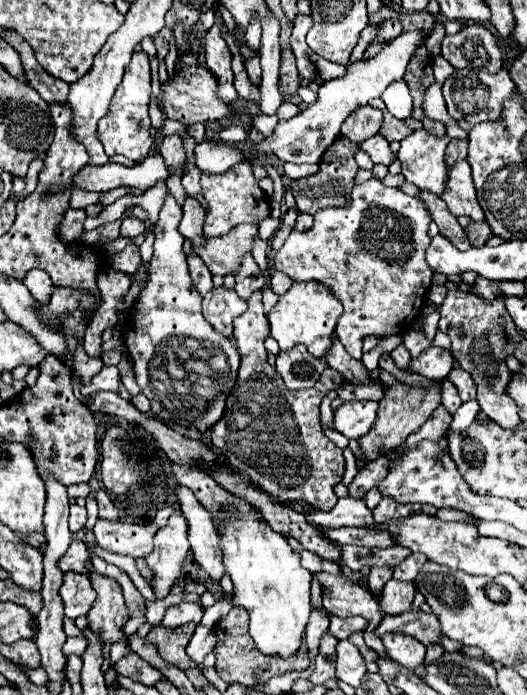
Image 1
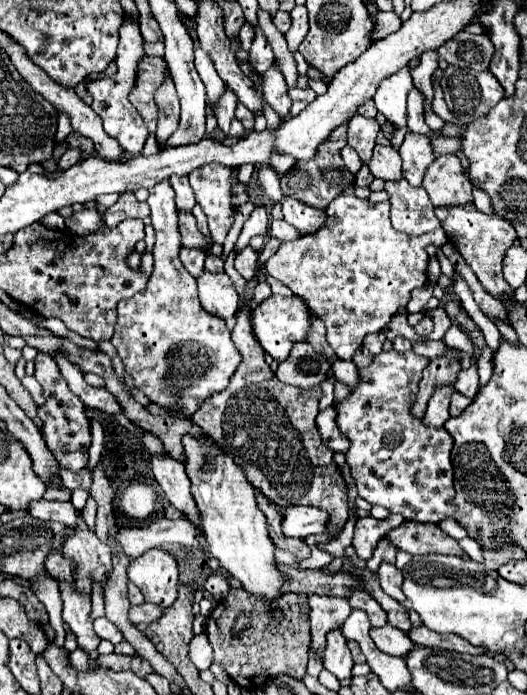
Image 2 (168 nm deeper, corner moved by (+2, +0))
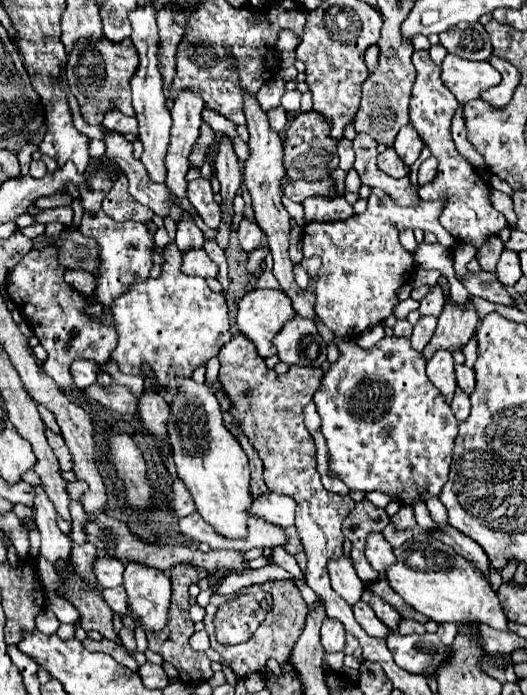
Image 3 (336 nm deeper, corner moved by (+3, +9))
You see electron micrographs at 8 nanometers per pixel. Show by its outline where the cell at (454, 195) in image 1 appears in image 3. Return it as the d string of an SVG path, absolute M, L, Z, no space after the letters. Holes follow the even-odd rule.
M429 157L427 161L423 161L421 163L421 167L419 167L419 185L427 185L427 183L431 183L433 179L437 177L437 157Z

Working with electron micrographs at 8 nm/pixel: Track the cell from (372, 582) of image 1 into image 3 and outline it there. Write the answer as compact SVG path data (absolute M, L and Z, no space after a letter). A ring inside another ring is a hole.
M401 505L401 509L391 517L391 523L395 527L395 531L405 531L405 529L413 529L417 525L415 515L413 515L413 507L405 507Z

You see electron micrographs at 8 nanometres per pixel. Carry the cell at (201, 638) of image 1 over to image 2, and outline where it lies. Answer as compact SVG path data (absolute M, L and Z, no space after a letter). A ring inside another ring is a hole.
M206 634L194 636L190 642L190 660L198 670L208 670L212 664L212 646L206 638Z

